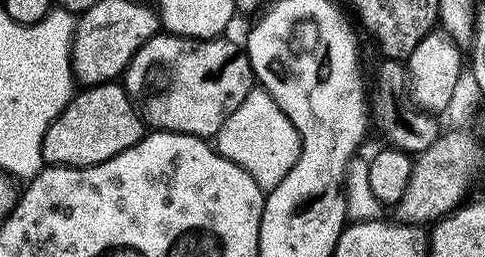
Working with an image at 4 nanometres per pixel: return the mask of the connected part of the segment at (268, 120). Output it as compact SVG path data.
M255 87L250 90L244 103L240 103L240 107L236 107L236 111L224 119L224 127L220 127L216 135L216 148L223 157L248 171L259 187L269 191L276 188L298 162L302 141L298 138L296 127L288 115L280 111L272 95L268 95L261 87Z

